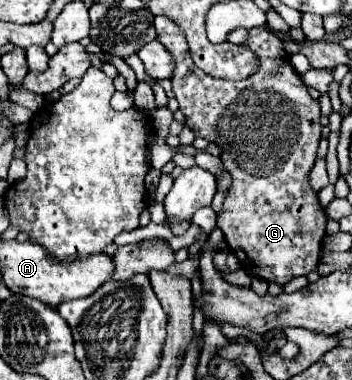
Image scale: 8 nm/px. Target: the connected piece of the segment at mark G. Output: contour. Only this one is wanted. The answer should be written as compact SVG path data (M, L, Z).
M155 16L155 28L159 42L173 54L173 92L179 102L179 110L185 114L185 126L193 130L195 136L205 138L221 148L221 162L233 178L229 192L229 208L223 208L217 218L217 226L225 234L225 242L235 252L241 268L253 276L267 282L287 284L295 276L307 276L317 270L321 258L321 240L325 236L327 216L317 200L317 194L309 186L309 172L317 160L317 146L321 140L321 112L319 102L309 96L307 86L289 62L289 54L283 48L283 40L269 28L251 28L247 46L259 56L261 68L247 80L227 82L215 80L199 70L191 56L185 34L167 16Z

